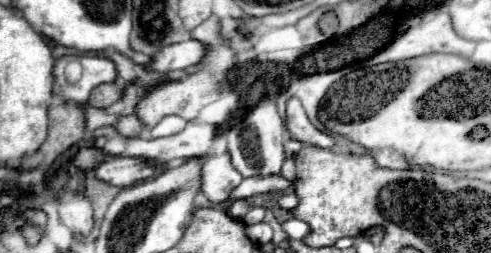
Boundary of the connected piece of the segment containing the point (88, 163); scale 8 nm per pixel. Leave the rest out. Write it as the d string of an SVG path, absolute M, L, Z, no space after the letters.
M82 146L82 148L78 148L78 152L72 156L72 164L76 164L78 168L88 170L88 168L100 164L104 158L106 158L106 156L104 156L100 150L96 150L96 148L88 148L88 146Z

